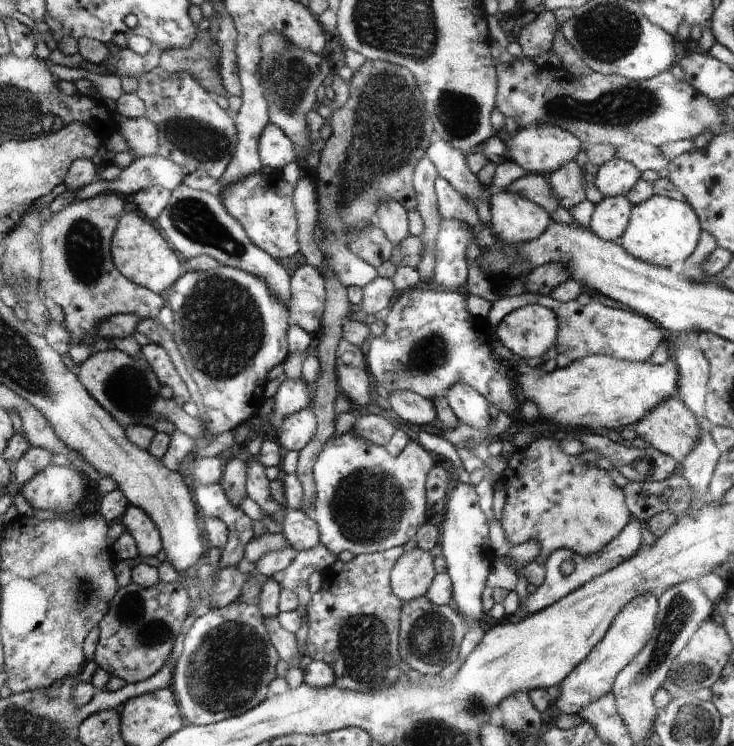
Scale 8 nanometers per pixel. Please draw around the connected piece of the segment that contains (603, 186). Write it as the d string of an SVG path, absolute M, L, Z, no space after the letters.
M616 156L599 166L595 185L605 197L628 196L641 178L641 169Z

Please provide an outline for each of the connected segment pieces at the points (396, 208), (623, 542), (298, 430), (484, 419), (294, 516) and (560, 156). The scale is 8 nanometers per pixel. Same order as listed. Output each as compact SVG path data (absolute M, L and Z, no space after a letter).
M383 200L382 205L378 207L378 227L380 227L388 240L392 244L402 242L402 239L408 238L407 210L396 200Z
M634 517L634 520L624 528L621 534L596 555L584 557L570 549L560 549L553 552L545 566L544 582L537 587L533 594L528 595L525 605L521 604L518 614L525 617L526 615L540 612L568 593L584 586L589 580L595 579L597 576L622 564L624 560L634 556L642 544L642 522Z
M308 407L286 416L282 426L278 428L277 439L286 450L300 452L316 434L317 426L316 413Z
M460 384L452 388L445 395L452 412L461 424L468 424L470 428L486 430L489 424L490 415L486 399L470 384Z
M300 509L284 515L282 533L289 546L297 551L310 550L320 544L320 532L314 519Z
M542 123L518 128L505 145L508 148L510 160L522 166L527 173L537 172L544 176L560 170L570 161L579 160L584 146L577 136L566 129L560 128L558 125Z

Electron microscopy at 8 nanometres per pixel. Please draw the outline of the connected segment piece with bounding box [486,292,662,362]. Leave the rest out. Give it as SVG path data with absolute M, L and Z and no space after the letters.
M529 292L514 296L500 295L499 299L492 303L486 317L488 326L494 330L509 312L529 304L540 304L552 312L558 312L557 319L562 320L562 332L558 332L558 344L554 346L558 353L568 356L570 362L592 355L608 355L620 360L646 362L651 360L658 344L662 342L662 330L654 322L650 322L649 317L622 310L617 305L606 308L596 300L586 305L580 305L578 301L563 303L554 300L548 293L540 296Z

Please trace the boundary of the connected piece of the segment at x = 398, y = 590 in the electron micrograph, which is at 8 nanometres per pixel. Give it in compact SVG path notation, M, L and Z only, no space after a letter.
M418 546L410 552L405 552L397 560L392 570L392 589L403 602L426 594L436 574L432 560L434 558L430 551Z

